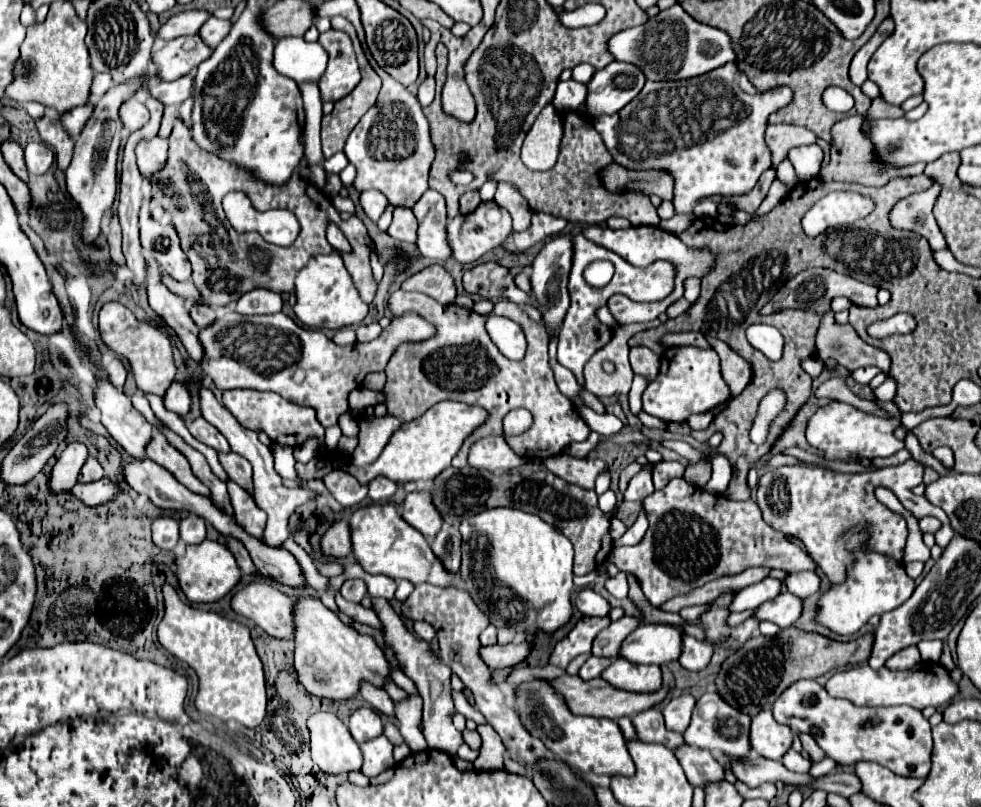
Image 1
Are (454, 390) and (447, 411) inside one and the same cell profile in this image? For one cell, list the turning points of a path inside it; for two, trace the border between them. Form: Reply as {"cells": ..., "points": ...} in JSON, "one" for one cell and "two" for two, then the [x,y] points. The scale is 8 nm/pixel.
{"cells":"two","points":[[403,423],[419,418],[432,406],[446,400],[485,408],[489,412],[488,419],[464,442],[463,448],[454,456],[451,465]]}

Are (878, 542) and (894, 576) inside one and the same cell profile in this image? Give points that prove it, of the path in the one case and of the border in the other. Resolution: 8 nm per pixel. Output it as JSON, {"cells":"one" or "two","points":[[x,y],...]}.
{"cells":"two","points":[[840,549],[845,535],[852,533],[859,526],[866,526],[869,538],[864,548],[867,551],[889,556],[898,562],[902,561]]}

